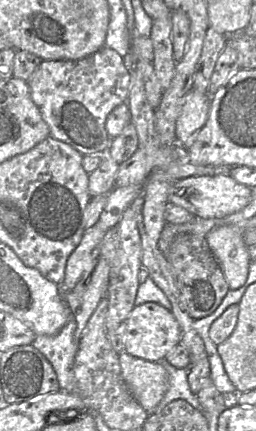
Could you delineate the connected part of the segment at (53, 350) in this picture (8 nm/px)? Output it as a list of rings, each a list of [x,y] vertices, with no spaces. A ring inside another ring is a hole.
[[[69,317],[63,328],[54,335],[40,335],[35,338],[32,345],[51,364],[56,373],[60,389],[75,393],[75,379],[73,366],[79,341],[74,332],[76,322]]]

